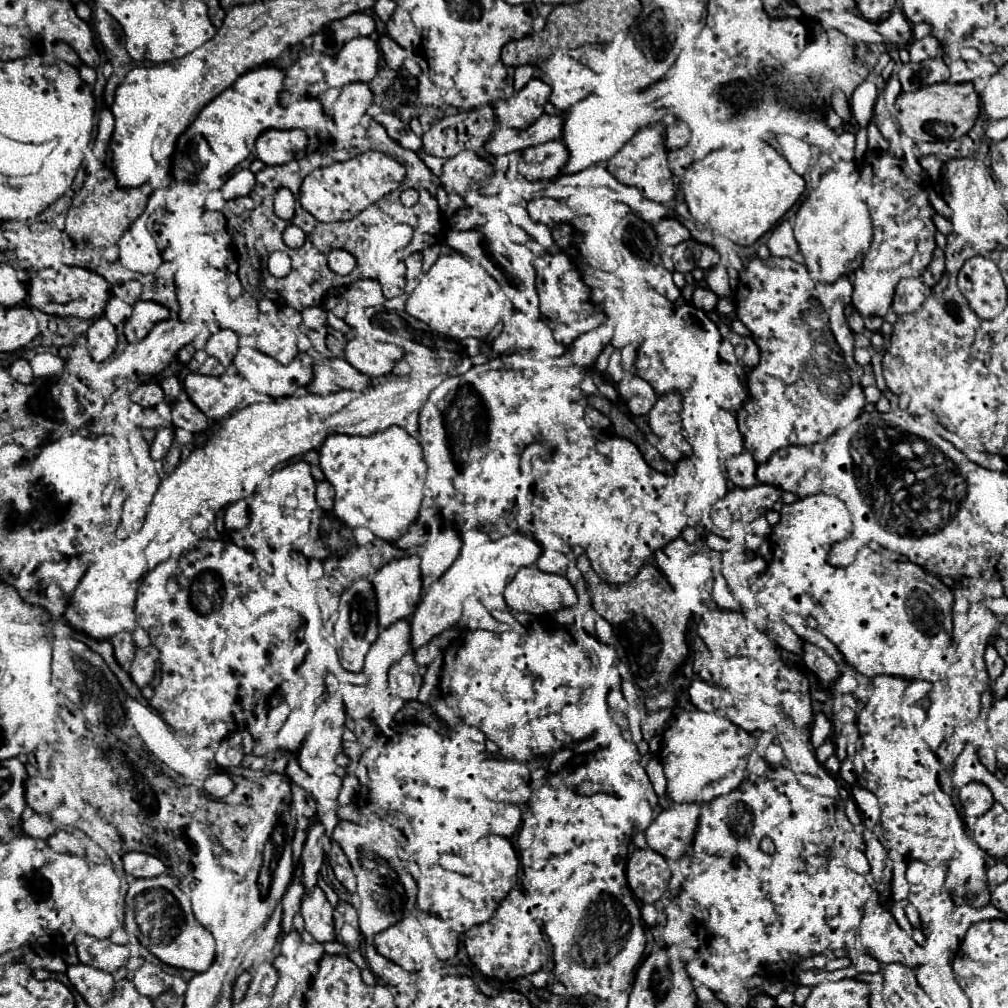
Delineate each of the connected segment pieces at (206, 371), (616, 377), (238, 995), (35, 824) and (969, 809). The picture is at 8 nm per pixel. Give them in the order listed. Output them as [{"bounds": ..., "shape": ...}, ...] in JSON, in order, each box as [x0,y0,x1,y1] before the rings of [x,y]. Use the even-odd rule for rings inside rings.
[{"bounds":[199,357,227,375],"shape":[[[209,357],[203,365],[201,365],[201,369],[199,369],[199,373],[201,375],[225,375],[227,373],[227,367],[223,367],[215,357]]]},{"bounds":[606,351,624,383],"shape":[[[613,351],[613,357],[611,357],[611,363],[609,363],[609,369],[606,370],[606,373],[610,375],[610,378],[614,383],[619,383],[624,377],[624,370],[619,361],[619,351]]]},{"bounds":[233,971,251,1001],"shape":[[[243,971],[243,973],[239,975],[239,979],[235,981],[233,999],[235,999],[235,1001],[241,1001],[243,995],[247,993],[247,987],[249,987],[249,985],[251,985],[251,973],[249,973],[249,971]]]},{"bounds":[21,813,55,839],"shape":[[[35,813],[35,815],[27,817],[21,827],[23,827],[25,833],[29,833],[29,835],[33,835],[33,837],[41,837],[41,839],[47,839],[47,837],[53,835],[53,831],[55,831],[55,827],[53,827],[53,823],[49,821],[49,817],[45,817],[45,815],[41,815],[41,813]]]},{"bounds":[957,781,993,817],"shape":[[[969,781],[957,791],[957,801],[961,805],[963,815],[971,817],[971,815],[981,815],[983,811],[987,811],[993,803],[993,795],[985,783]]]}]

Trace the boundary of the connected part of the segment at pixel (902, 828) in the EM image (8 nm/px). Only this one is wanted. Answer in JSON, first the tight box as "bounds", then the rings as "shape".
{"bounds":[857,675,959,863],"shape":[[[877,675],[871,679],[871,697],[869,703],[863,707],[857,719],[857,729],[861,735],[861,757],[865,761],[863,773],[863,787],[869,789],[881,807],[881,829],[889,843],[893,845],[893,853],[905,857],[907,861],[923,861],[923,863],[949,863],[951,859],[959,857],[959,851],[953,845],[953,835],[949,833],[949,817],[947,811],[935,799],[935,785],[937,777],[921,763],[921,741],[917,737],[917,729],[911,723],[901,719],[901,701],[905,693],[905,679],[891,677],[891,675]]]}

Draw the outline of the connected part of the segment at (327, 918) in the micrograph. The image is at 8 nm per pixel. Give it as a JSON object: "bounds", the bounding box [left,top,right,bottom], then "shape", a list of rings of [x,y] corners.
{"bounds":[301,889,335,945],"shape":[[[315,889],[309,897],[301,901],[301,917],[305,921],[303,929],[321,945],[335,941],[335,921],[333,921],[333,907],[325,901],[323,893]]]}

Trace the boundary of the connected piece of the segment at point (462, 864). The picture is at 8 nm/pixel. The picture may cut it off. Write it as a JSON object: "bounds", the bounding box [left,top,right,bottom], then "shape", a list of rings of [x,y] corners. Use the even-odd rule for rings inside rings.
{"bounds":[437,853,473,877],"shape":[[[443,853],[439,859],[437,859],[437,865],[445,871],[451,871],[451,873],[457,873],[457,875],[463,875],[463,877],[471,877],[473,875],[473,867],[459,855],[451,855],[451,853]]]}

